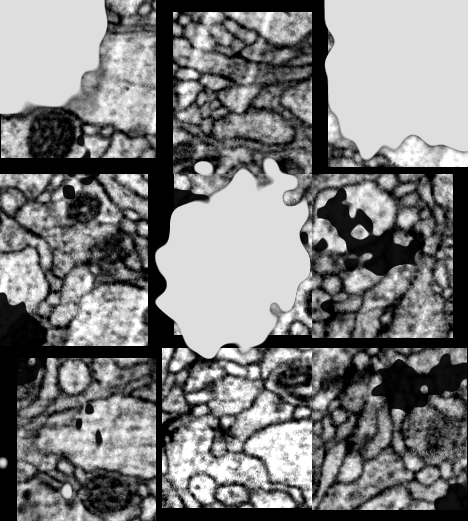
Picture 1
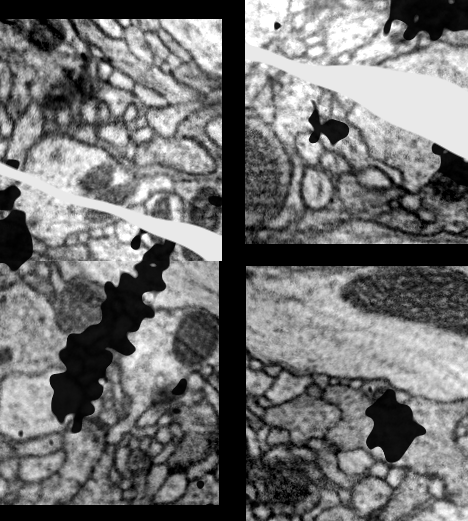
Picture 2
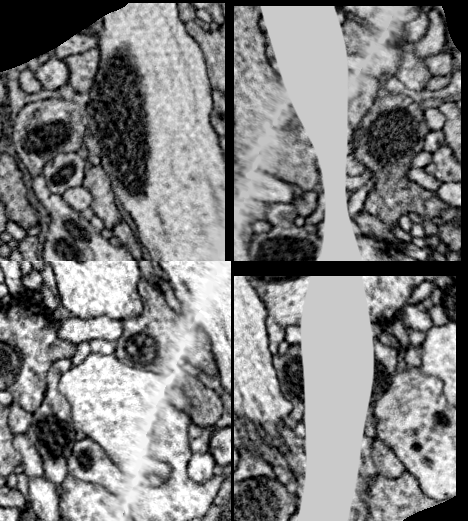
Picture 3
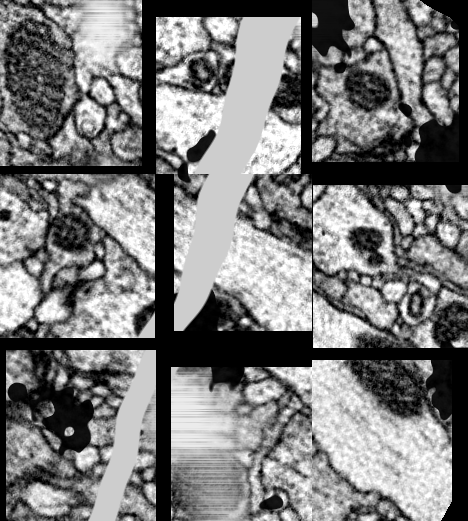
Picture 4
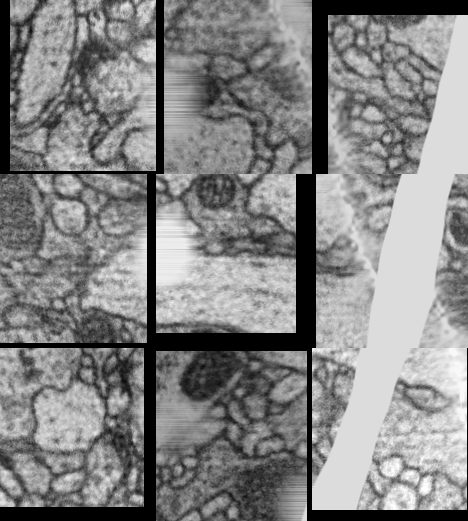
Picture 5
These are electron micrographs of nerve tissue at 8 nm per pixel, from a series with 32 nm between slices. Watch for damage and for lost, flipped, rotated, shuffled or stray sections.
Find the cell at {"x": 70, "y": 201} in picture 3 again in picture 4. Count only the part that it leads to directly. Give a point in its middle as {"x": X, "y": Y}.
{"x": 392, "y": 291}

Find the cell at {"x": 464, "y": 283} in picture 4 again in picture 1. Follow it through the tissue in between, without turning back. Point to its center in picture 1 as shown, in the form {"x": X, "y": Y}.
{"x": 265, "y": 126}

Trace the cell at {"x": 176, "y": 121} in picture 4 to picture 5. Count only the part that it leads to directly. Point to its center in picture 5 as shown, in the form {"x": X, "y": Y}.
{"x": 197, "y": 159}

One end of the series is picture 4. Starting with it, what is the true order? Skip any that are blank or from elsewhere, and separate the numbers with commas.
4, 5, 3, 2, 1

